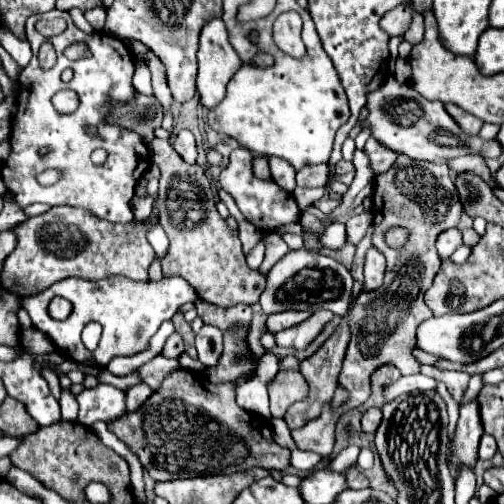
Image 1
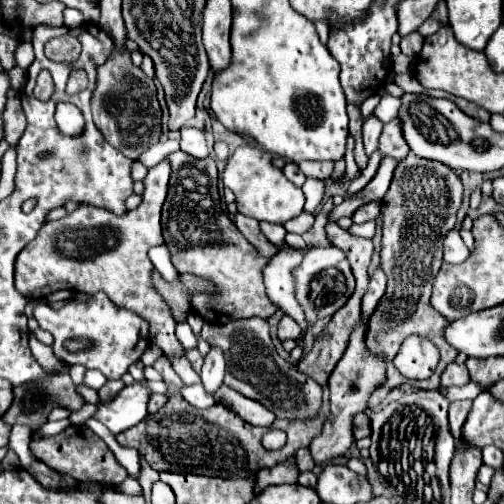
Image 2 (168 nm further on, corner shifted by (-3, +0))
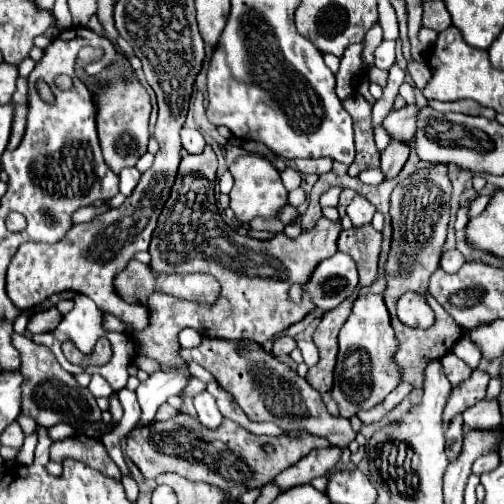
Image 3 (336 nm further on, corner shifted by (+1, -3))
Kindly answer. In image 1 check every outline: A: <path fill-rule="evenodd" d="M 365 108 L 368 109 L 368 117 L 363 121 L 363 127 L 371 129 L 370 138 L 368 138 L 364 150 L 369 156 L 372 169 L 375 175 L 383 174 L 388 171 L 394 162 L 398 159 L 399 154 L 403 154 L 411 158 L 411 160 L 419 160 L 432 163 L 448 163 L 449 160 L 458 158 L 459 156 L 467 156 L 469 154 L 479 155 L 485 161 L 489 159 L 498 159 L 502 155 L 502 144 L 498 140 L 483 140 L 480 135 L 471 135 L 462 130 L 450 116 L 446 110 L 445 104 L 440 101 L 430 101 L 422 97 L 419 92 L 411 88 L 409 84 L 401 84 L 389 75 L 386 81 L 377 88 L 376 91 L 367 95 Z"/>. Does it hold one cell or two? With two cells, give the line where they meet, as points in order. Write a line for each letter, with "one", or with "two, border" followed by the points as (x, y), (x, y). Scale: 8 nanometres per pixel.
A: two, border (370, 135), (384, 144), (398, 154)

